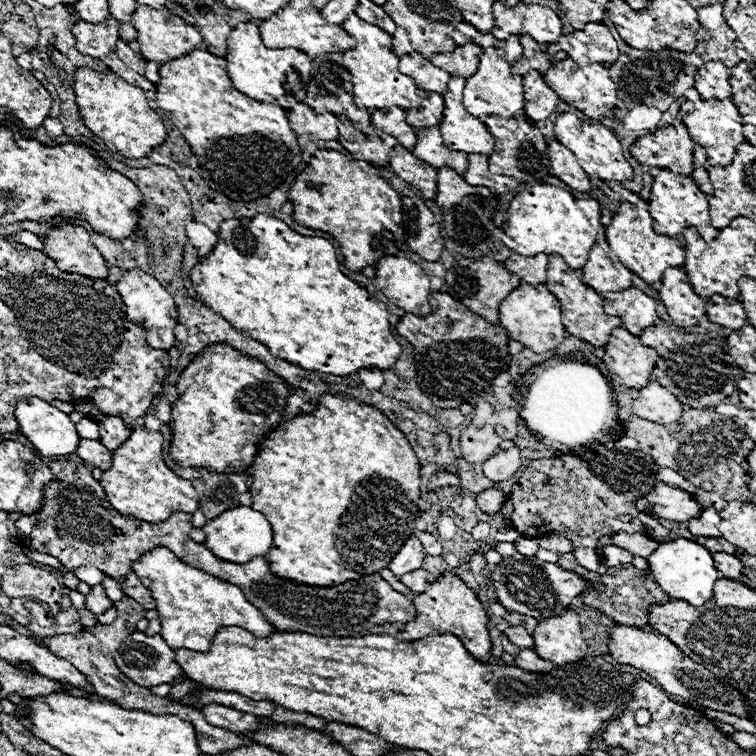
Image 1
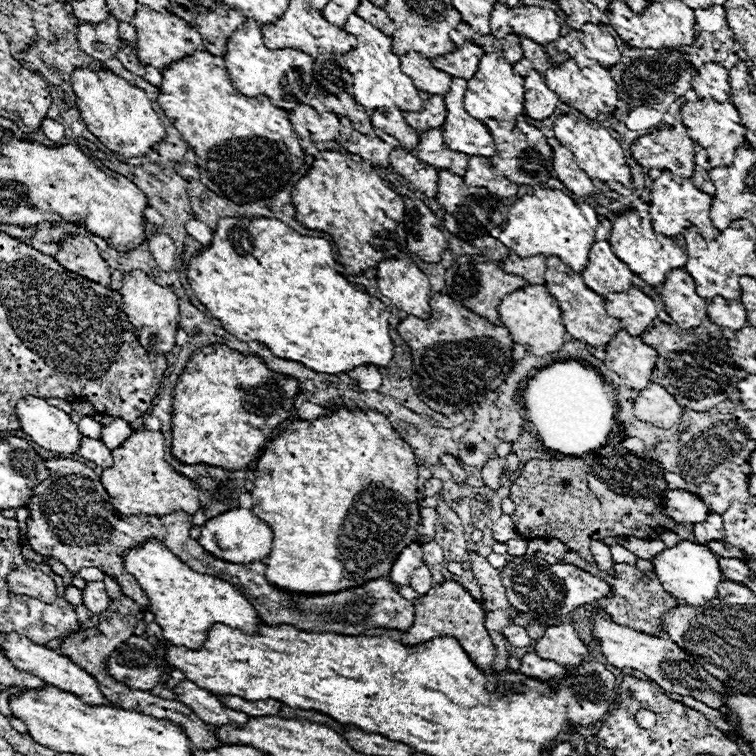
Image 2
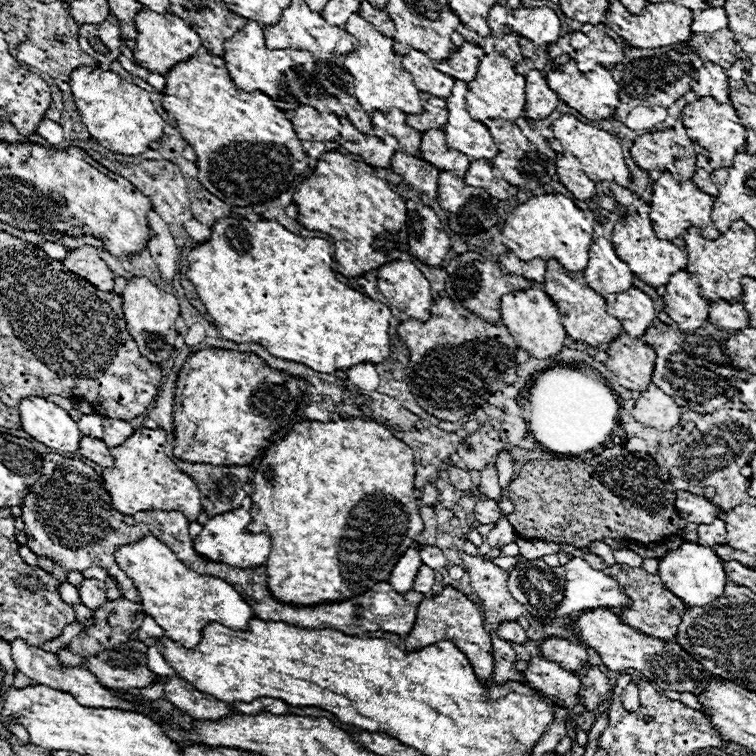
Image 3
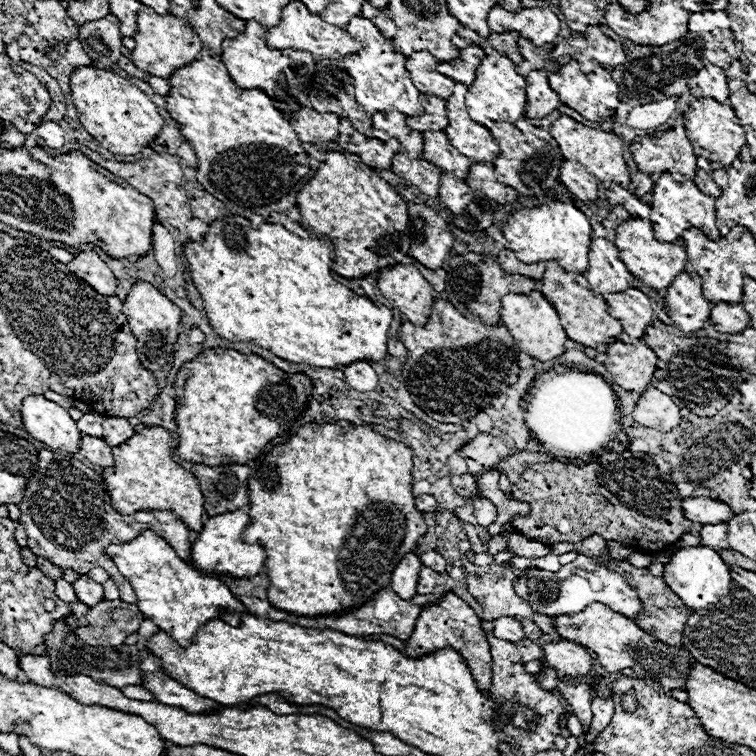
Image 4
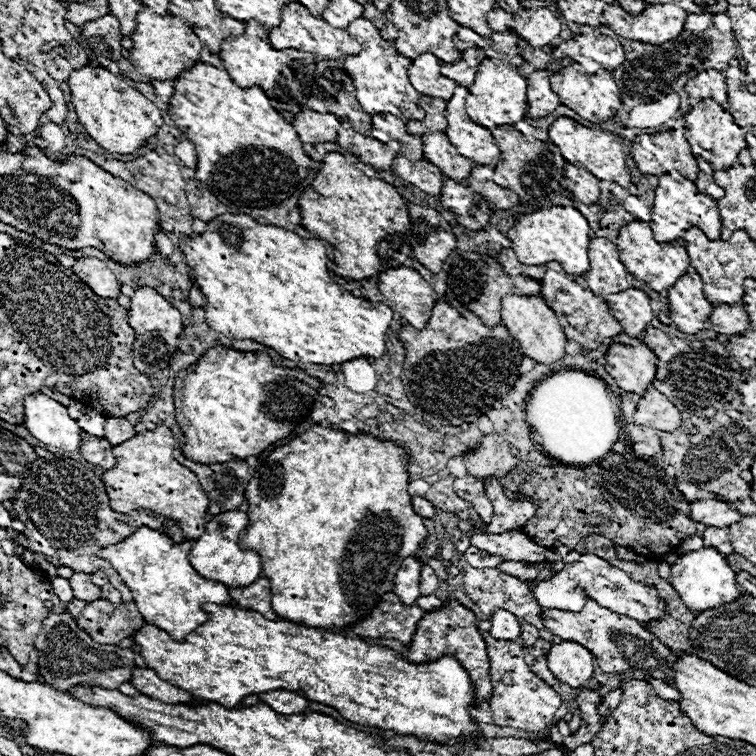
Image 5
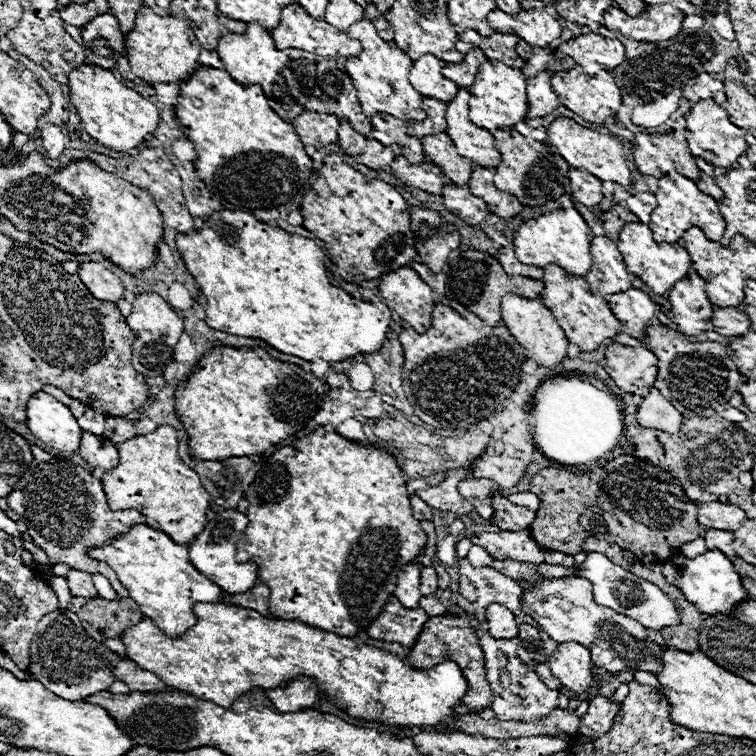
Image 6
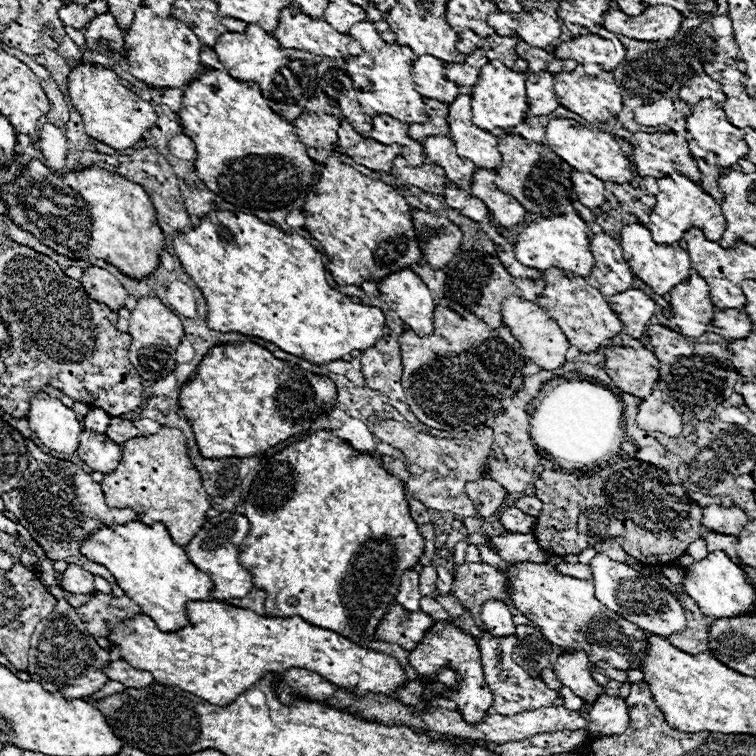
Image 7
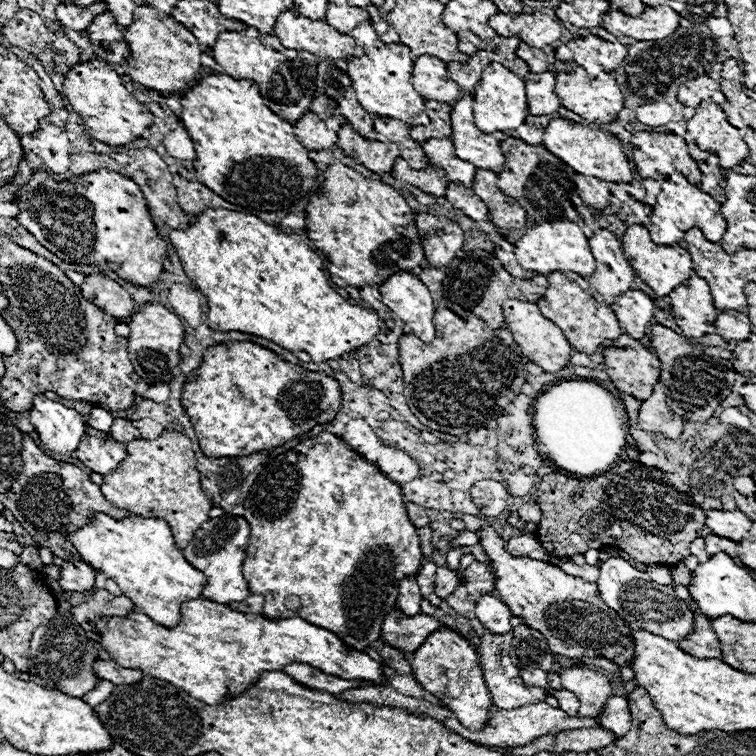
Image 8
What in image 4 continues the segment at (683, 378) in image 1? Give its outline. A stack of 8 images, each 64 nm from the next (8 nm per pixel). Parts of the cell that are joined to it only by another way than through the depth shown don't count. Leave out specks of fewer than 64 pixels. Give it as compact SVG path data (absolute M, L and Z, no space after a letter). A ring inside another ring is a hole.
M658 320L656 326L652 324L646 328L642 340L658 356L652 384L660 392L666 392L678 404L678 408L688 408L698 416L714 416L736 394L734 380L738 380L740 370L730 364L730 358L724 352L726 342L718 342L714 338L688 338L682 334L682 330L666 326Z

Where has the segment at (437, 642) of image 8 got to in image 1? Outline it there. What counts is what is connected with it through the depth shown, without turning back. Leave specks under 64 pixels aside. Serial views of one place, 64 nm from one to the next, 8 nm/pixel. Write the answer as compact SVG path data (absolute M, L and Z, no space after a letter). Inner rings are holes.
M442 574L436 582L430 584L430 588L422 594L422 596L414 596L412 604L416 608L416 620L408 622L402 632L398 634L400 640L404 642L414 642L414 640L422 640L426 636L434 636L434 634L454 634L462 640L462 644L466 646L466 650L478 660L478 662L490 662L490 652L492 652L492 642L490 642L490 634L488 634L488 616L484 612L482 602L478 600L478 596L454 574Z

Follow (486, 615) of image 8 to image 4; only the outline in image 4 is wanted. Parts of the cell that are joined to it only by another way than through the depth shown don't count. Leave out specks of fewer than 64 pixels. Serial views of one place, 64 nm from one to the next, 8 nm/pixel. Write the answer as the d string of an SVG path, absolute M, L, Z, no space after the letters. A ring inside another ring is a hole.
M500 616L492 624L494 624L492 632L500 640L514 640L514 642L524 640L524 630L522 630L522 626L520 626L520 622L516 618L512 618L512 616Z

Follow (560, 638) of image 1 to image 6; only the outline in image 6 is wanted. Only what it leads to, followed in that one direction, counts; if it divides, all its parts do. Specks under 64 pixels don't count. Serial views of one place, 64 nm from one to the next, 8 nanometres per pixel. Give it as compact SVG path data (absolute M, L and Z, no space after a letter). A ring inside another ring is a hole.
M576 642L560 644L548 666L562 686L570 688L572 692L588 694L592 690L592 662L590 652L584 646Z

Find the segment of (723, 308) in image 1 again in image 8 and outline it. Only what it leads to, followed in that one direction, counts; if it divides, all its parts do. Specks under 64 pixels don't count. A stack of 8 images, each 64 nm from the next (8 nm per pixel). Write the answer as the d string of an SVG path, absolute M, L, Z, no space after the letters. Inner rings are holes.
M726 310L716 316L716 334L722 336L724 340L746 340L750 336L750 320L746 314L738 310Z

